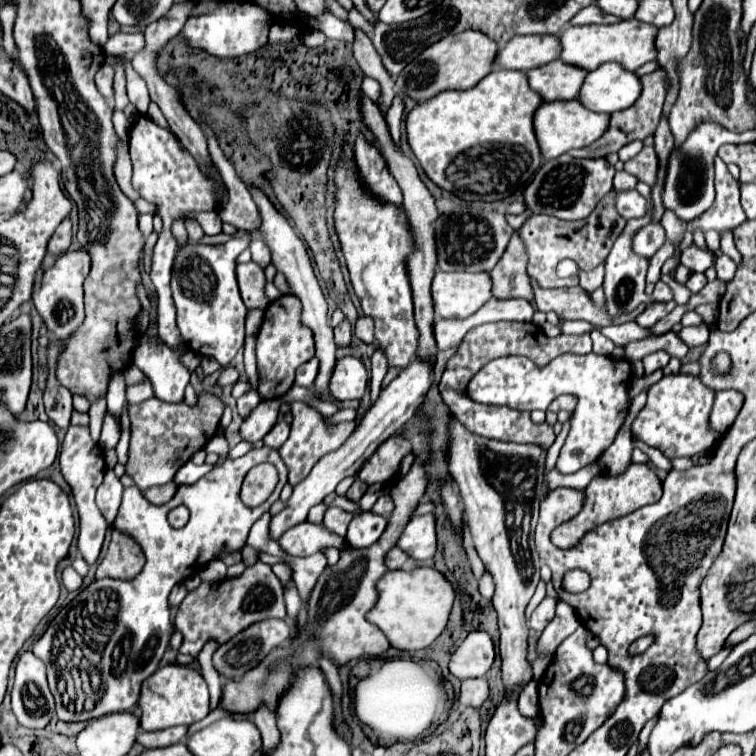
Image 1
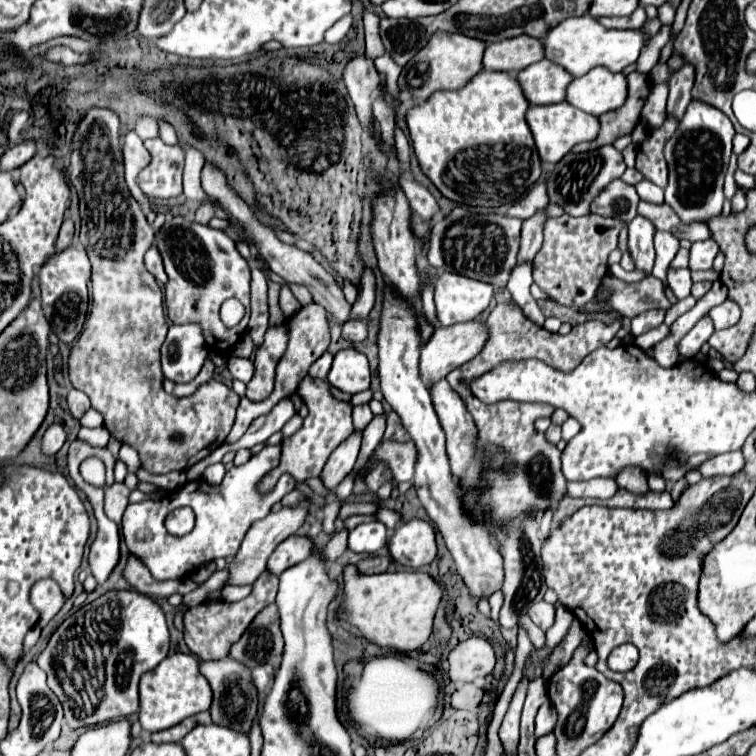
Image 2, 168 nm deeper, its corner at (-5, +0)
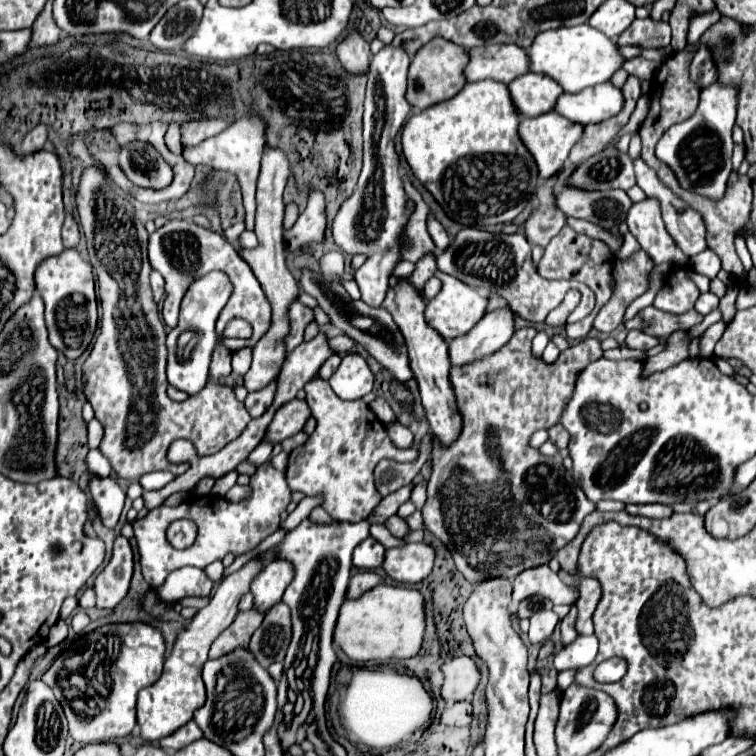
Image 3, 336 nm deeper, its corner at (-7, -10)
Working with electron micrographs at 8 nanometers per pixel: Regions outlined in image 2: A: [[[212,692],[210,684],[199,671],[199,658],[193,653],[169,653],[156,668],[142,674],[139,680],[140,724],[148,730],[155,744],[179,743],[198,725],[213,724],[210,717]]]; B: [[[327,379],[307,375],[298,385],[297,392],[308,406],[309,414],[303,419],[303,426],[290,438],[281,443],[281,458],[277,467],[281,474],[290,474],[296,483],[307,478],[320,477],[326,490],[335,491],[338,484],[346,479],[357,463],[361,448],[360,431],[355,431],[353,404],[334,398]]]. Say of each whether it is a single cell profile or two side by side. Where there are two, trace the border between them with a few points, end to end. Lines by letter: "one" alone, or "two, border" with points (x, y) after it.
A: two, border (208, 711), (204, 710), (201, 713), (186, 716), (177, 723), (154, 731), (149, 735)
B: two, border (354, 430), (328, 457), (319, 476)

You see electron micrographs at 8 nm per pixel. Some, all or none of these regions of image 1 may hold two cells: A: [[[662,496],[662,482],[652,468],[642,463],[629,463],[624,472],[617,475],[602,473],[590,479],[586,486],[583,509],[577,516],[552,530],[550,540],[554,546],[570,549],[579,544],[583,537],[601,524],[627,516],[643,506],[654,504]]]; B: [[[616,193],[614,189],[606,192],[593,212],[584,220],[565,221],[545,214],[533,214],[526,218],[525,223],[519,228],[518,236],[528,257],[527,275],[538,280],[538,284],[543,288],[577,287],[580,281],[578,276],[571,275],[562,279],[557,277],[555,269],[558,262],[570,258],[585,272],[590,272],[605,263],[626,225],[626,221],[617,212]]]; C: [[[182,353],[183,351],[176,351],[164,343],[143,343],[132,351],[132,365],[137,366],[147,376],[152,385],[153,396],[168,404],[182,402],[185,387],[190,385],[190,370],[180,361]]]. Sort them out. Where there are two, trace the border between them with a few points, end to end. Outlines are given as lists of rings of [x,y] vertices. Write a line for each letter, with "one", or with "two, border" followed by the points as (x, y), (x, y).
A: one
B: one
C: one

